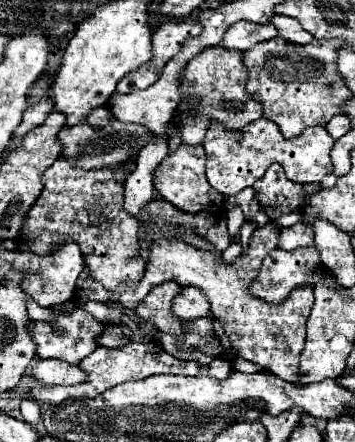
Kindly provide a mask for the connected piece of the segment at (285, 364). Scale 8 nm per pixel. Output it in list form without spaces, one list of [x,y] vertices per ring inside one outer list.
[[[267,223],[259,229],[253,231],[251,235],[251,245],[247,255],[241,255],[235,259],[235,263],[225,265],[221,257],[215,257],[209,251],[201,251],[195,249],[187,243],[179,243],[179,241],[167,241],[167,239],[159,239],[153,243],[151,247],[151,255],[149,255],[149,263],[147,263],[147,271],[143,275],[143,283],[139,283],[139,287],[131,287],[131,291],[119,291],[119,295],[107,295],[107,291],[103,287],[99,287],[99,283],[91,283],[91,279],[87,279],[87,267],[83,271],[83,275],[79,277],[77,289],[75,289],[75,299],[77,301],[119,301],[121,305],[135,309],[143,297],[149,293],[149,289],[157,283],[163,281],[175,281],[181,283],[183,287],[187,285],[195,285],[199,289],[203,289],[203,293],[209,297],[211,303],[211,313],[215,315],[215,319],[219,319],[223,323],[223,329],[231,341],[231,347],[235,349],[235,353],[247,361],[257,363],[259,367],[279,375],[285,381],[299,381],[303,375],[299,371],[299,351],[303,351],[305,347],[305,321],[307,315],[311,311],[311,303],[313,303],[313,287],[311,285],[303,285],[297,287],[289,293],[287,299],[283,299],[283,303],[279,305],[271,305],[255,295],[249,293],[259,267],[263,263],[263,257],[267,257],[273,249],[277,249],[279,245],[279,231],[281,227],[277,227],[275,223]]]

